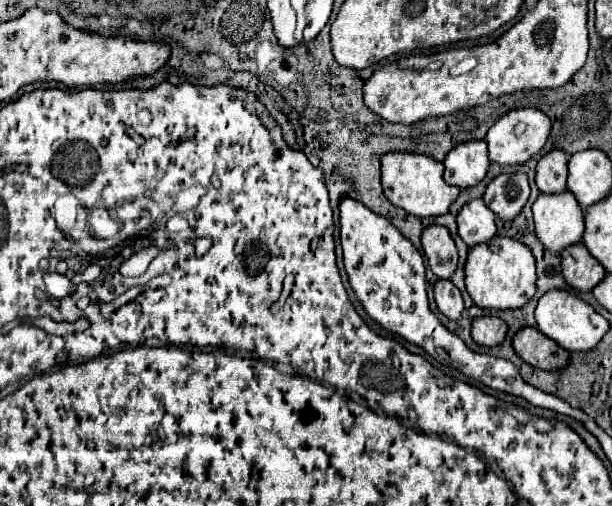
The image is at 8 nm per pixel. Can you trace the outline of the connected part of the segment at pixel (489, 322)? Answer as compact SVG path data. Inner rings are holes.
M481 316L481 318L473 320L471 336L481 346L489 346L489 348L499 346L499 344L503 344L503 340L507 336L507 324L501 318Z

